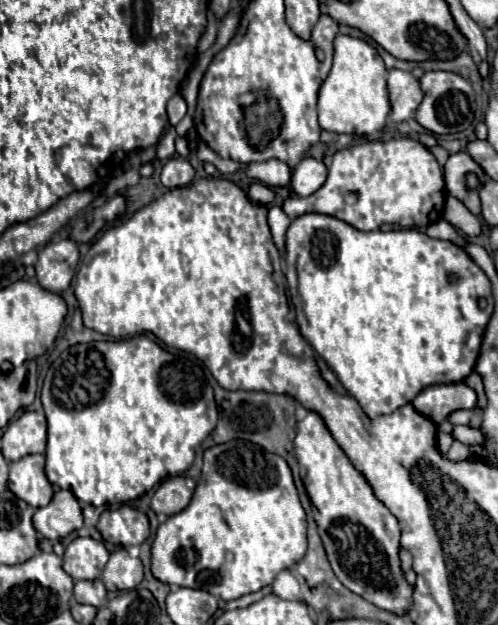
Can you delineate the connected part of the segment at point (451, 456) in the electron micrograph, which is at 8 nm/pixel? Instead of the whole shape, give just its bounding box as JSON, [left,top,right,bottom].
[446,440,468,462]

